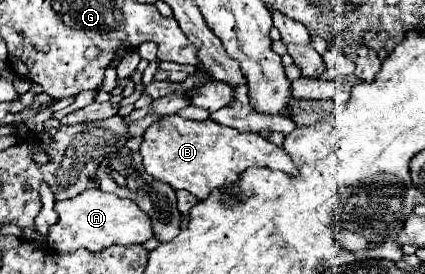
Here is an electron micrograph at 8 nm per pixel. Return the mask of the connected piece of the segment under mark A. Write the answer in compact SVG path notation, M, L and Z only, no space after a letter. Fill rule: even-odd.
M84 190L80 196L56 202L58 222L50 228L48 246L56 252L74 252L86 248L90 252L100 252L114 244L142 244L152 238L150 216L138 208L134 200L124 200L116 194L102 190Z

